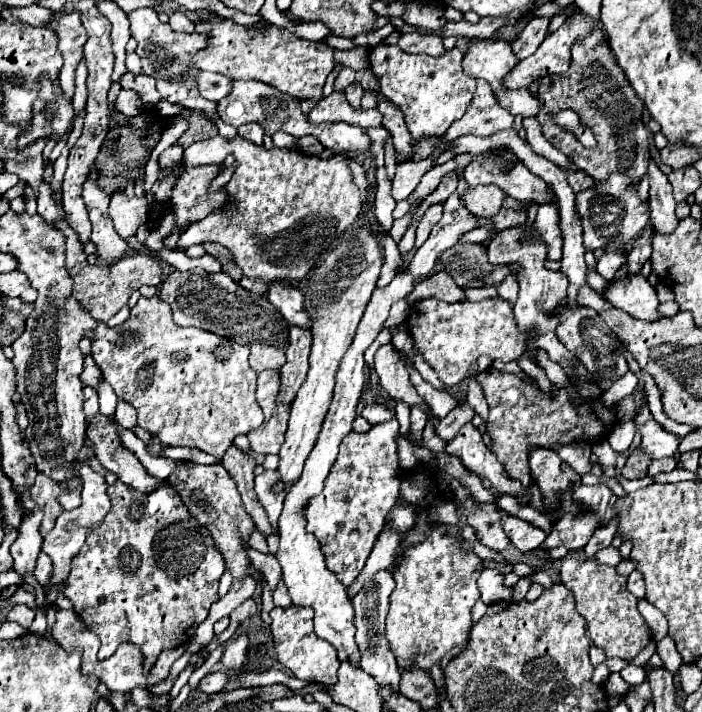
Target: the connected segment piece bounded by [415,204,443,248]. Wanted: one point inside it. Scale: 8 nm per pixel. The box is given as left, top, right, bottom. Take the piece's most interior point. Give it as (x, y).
(433, 215)

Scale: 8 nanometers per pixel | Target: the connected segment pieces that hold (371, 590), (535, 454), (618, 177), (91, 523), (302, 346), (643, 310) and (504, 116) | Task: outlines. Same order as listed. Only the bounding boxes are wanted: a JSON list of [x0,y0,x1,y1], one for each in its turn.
[[353,570,401,690],[529,446,581,496],[577,174,649,252],[41,462,111,584],[279,326,311,404],[605,276,659,322],[429,80,513,159]]

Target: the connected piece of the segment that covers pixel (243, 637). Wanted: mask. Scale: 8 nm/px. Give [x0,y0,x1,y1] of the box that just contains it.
[221,634,249,672]

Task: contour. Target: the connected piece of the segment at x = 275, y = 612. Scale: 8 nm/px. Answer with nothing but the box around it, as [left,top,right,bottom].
[271,608,339,684]

